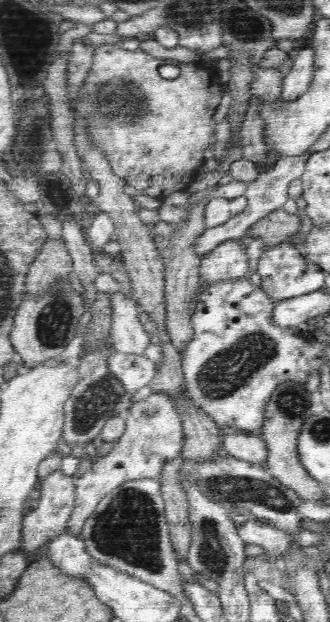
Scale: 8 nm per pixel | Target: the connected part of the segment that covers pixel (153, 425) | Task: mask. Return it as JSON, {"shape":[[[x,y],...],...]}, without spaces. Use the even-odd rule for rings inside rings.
{"shape":[[[151,392],[149,396],[134,403],[125,412],[125,432],[119,438],[110,453],[93,463],[92,469],[76,479],[75,504],[72,517],[66,524],[69,535],[77,537],[84,528],[84,523],[97,505],[114,488],[124,485],[130,480],[142,478],[157,479],[164,466],[175,460],[181,454],[185,444],[182,417],[170,395],[166,393]],[[154,408],[155,413],[146,415],[146,409]]]}

